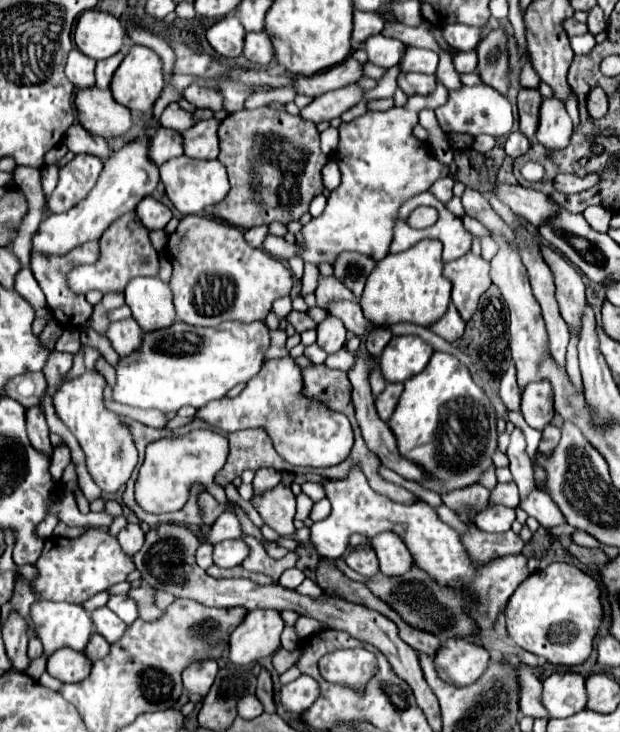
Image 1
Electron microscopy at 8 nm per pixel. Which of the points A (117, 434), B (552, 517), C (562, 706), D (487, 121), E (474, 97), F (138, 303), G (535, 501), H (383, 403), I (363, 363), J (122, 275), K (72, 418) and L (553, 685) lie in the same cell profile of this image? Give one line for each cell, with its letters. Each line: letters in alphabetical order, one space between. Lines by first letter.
A K
B G
C L
D E
F
H
I
J

